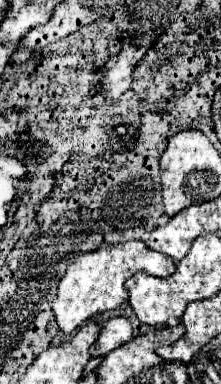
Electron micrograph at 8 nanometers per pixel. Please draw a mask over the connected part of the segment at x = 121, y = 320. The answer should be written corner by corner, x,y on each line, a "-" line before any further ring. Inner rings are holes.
115,316
109,322
105,322
99,340
91,346
91,356
105,356
117,346
129,342
133,338
133,328
127,316

